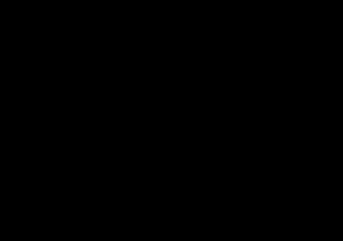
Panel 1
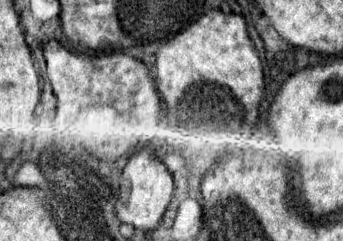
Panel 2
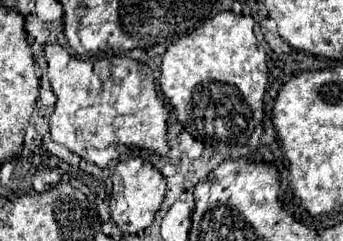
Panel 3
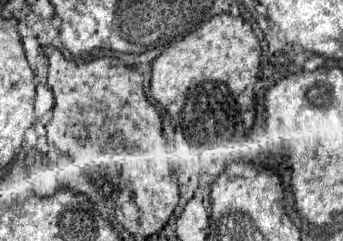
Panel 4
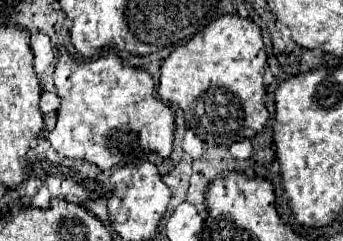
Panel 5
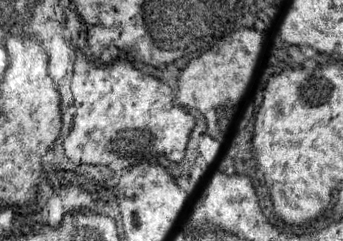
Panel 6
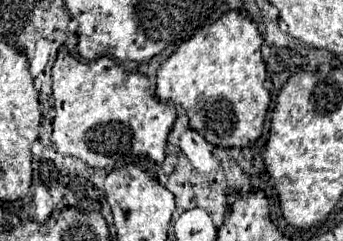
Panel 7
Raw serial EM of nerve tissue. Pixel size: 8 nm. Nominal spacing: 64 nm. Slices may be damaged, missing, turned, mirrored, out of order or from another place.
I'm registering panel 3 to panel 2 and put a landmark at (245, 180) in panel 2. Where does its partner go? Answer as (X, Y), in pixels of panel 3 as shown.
(238, 182)

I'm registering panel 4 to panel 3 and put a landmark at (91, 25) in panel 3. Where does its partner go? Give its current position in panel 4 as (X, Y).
(84, 27)

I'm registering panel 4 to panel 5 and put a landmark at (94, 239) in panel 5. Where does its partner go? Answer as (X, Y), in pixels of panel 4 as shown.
(102, 236)

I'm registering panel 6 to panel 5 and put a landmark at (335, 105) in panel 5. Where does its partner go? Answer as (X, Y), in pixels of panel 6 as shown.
(325, 99)

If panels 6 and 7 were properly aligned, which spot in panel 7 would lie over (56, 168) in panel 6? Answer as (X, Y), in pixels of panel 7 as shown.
(43, 156)

